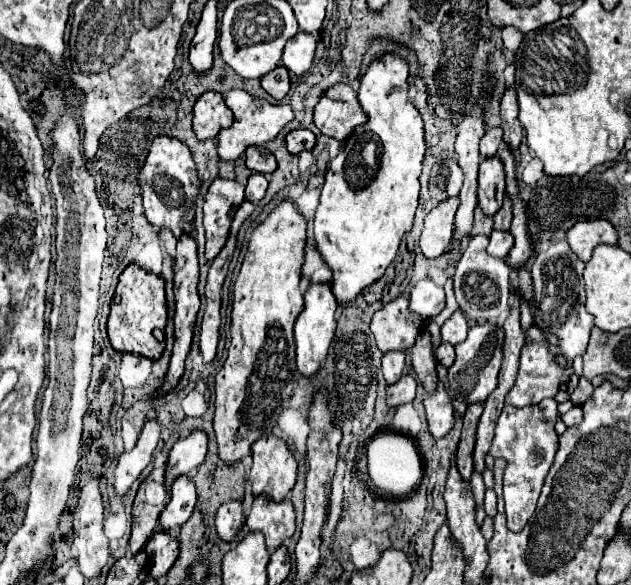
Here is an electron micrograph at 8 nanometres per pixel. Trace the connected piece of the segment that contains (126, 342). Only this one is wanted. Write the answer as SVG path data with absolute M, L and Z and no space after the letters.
M129 264L119 276L117 292L111 302L109 314L109 342L117 352L137 352L147 358L159 358L165 350L165 338L153 334L155 328L165 328L167 324L167 300L165 300L165 280L159 274L147 272L137 264Z

